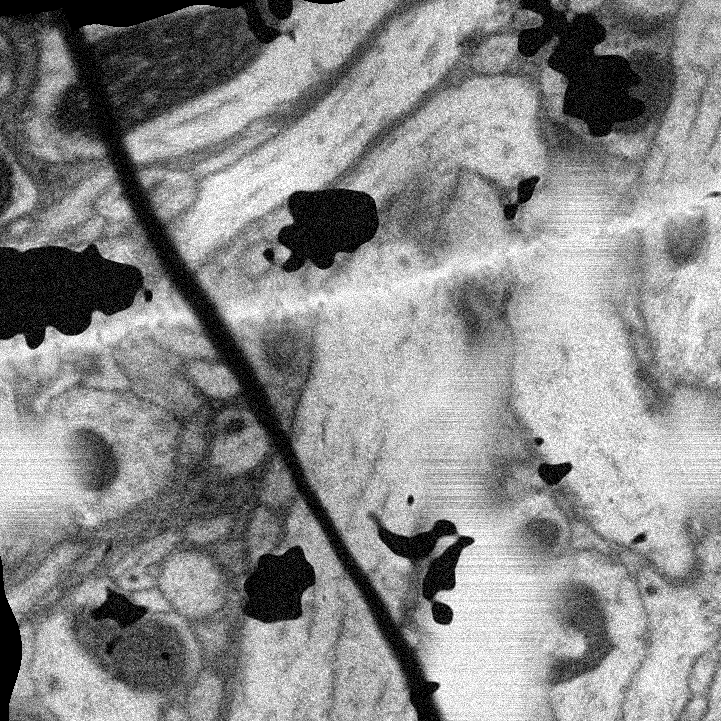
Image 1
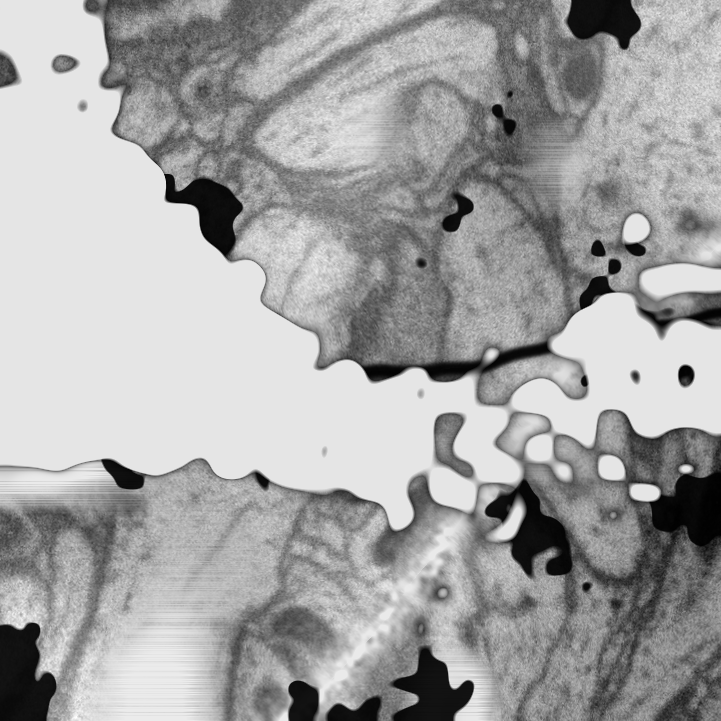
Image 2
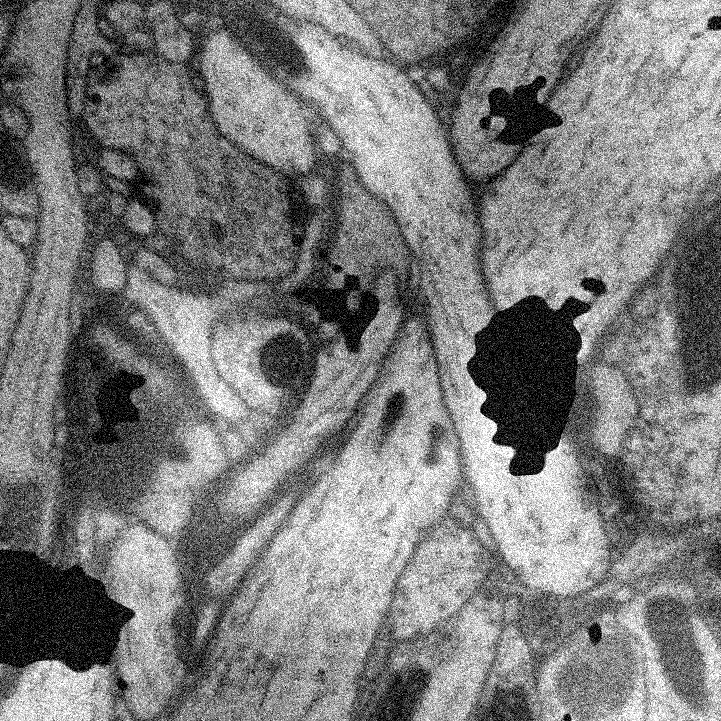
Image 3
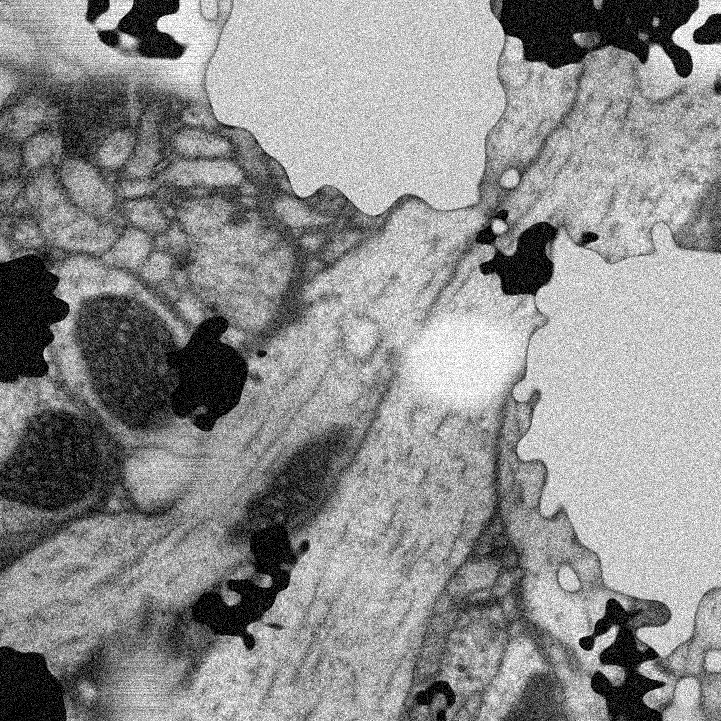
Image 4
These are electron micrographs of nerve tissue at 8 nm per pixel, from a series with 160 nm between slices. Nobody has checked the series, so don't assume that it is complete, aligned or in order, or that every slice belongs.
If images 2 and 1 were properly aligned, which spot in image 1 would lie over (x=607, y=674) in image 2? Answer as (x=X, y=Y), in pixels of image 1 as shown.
(x=694, y=691)

